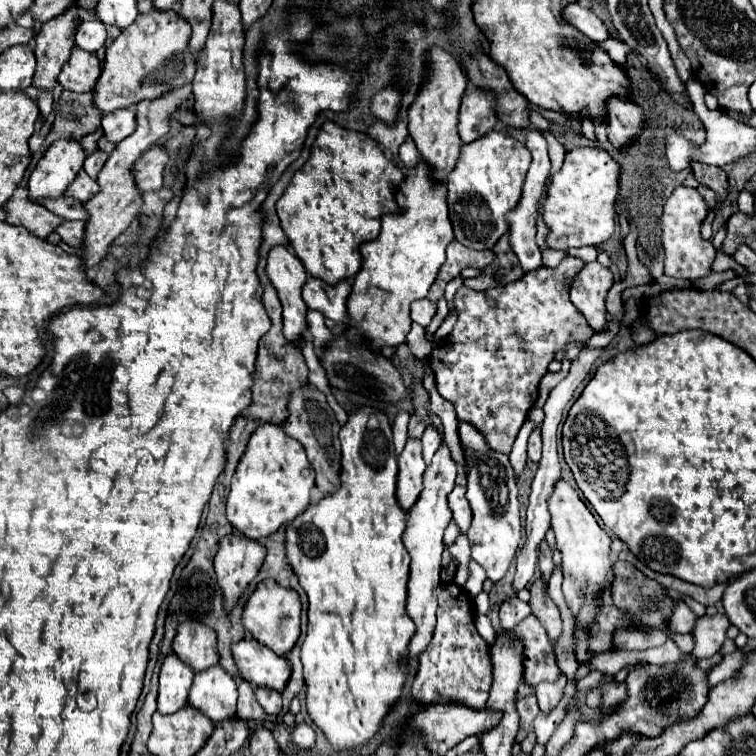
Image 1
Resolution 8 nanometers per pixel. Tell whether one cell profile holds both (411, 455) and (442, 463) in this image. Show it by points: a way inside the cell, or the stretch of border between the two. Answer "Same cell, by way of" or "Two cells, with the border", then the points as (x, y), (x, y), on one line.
Two cells, with the border (403, 535), (406, 529), (408, 512), (417, 502), (423, 490), (422, 480), (428, 466)

